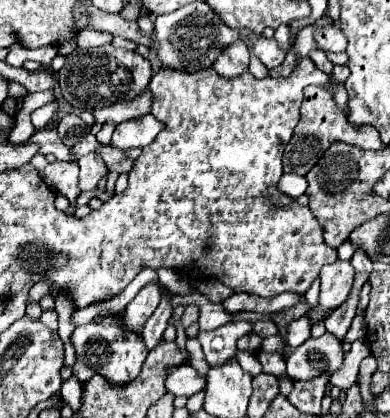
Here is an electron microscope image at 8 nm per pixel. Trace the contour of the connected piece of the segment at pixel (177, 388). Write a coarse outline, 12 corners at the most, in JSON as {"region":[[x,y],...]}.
{"region":[[189,364],[169,372],[173,396],[191,398],[205,390],[205,376]]}

